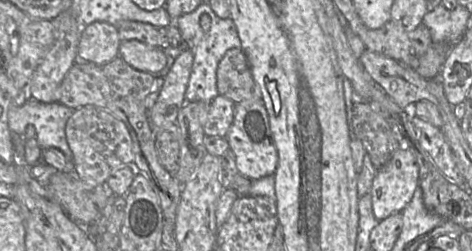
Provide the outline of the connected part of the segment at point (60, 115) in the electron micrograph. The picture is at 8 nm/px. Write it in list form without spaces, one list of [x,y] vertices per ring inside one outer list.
[[[32,98],[23,106],[16,107],[16,112],[26,112],[29,116],[30,121],[28,120],[28,125],[32,125],[35,128],[37,142],[43,150],[47,148],[57,148],[70,160],[73,160],[73,153],[66,139],[65,127],[73,111],[74,109],[58,102],[42,103]]]

